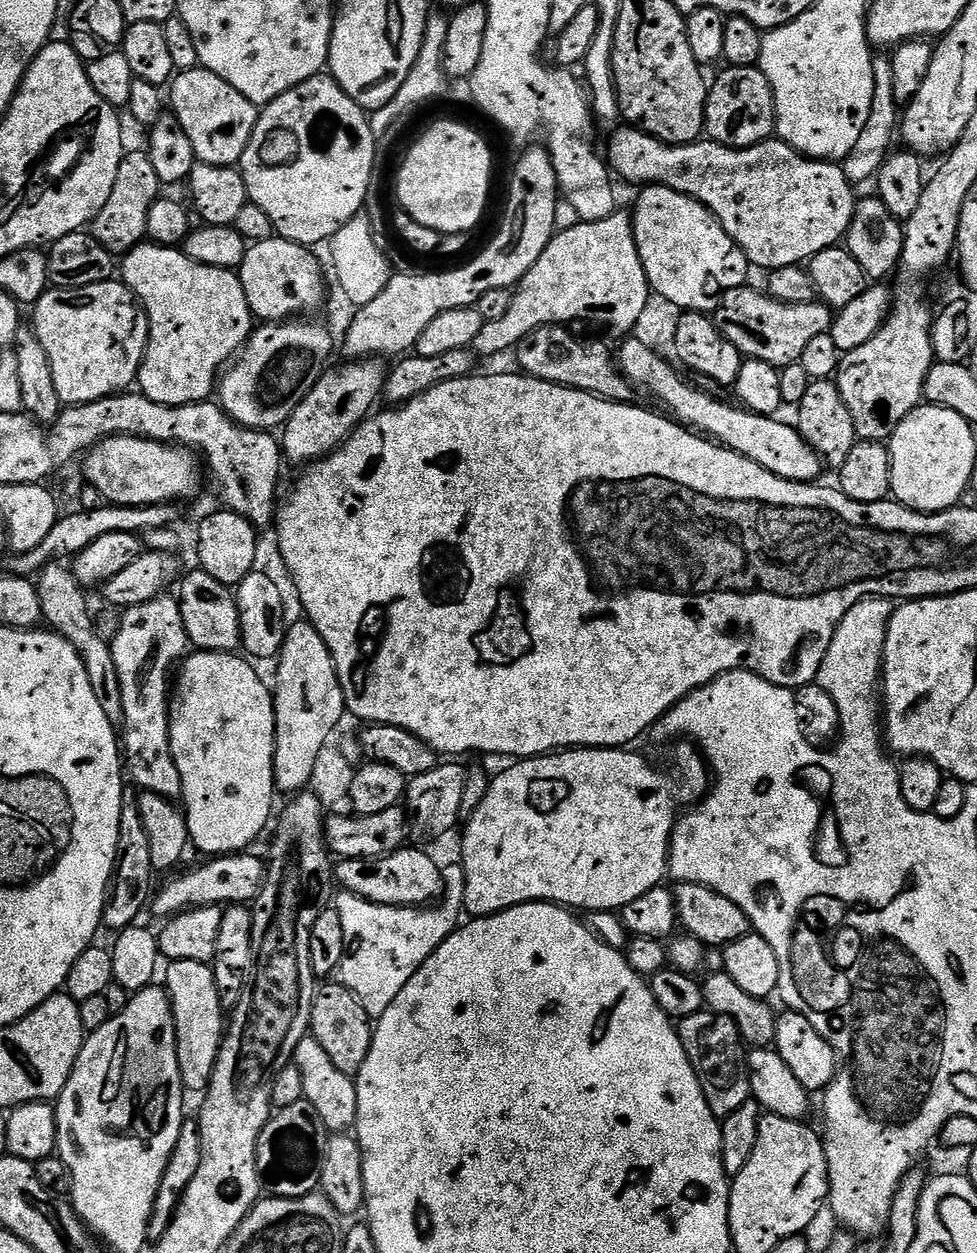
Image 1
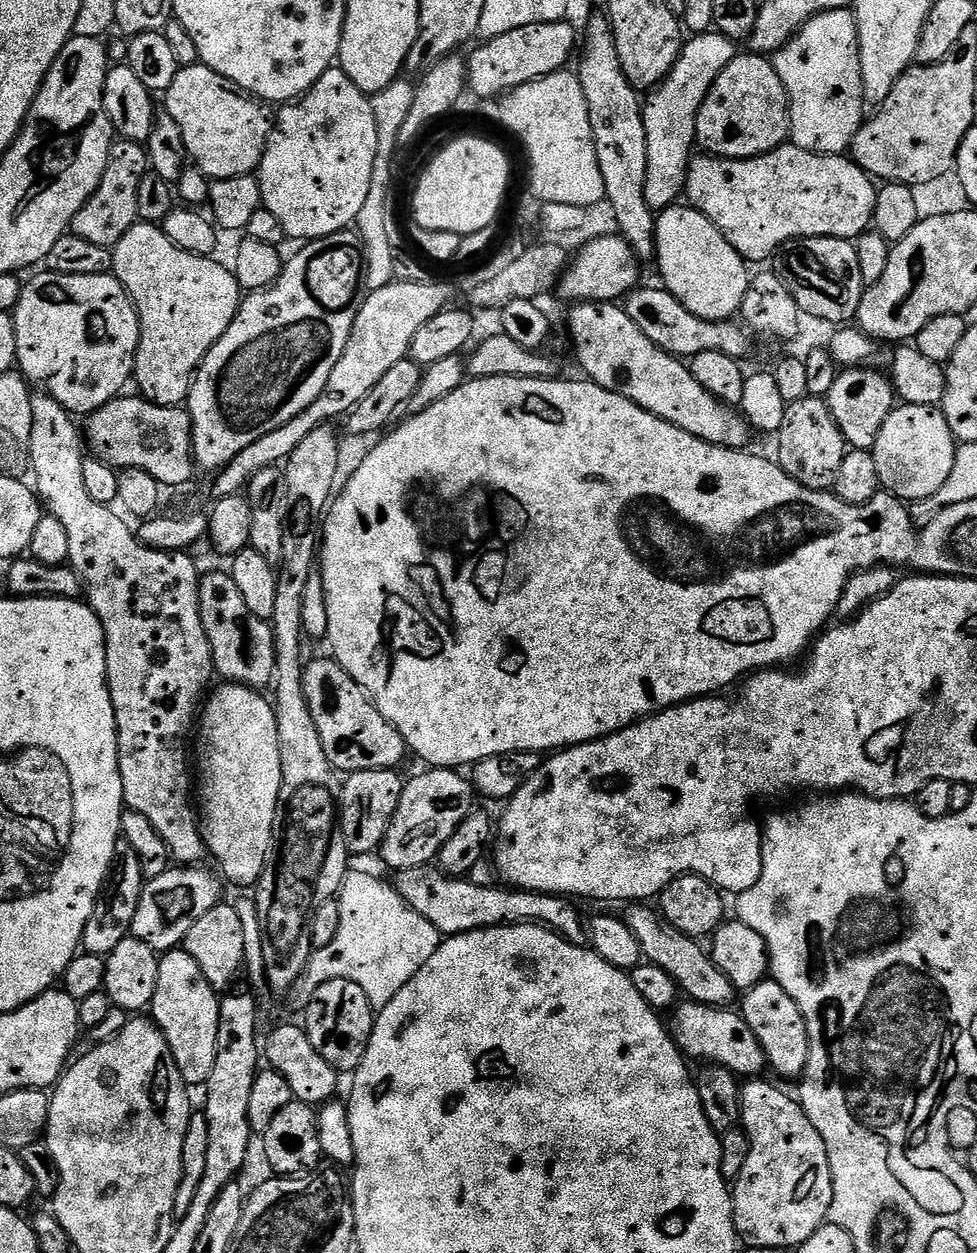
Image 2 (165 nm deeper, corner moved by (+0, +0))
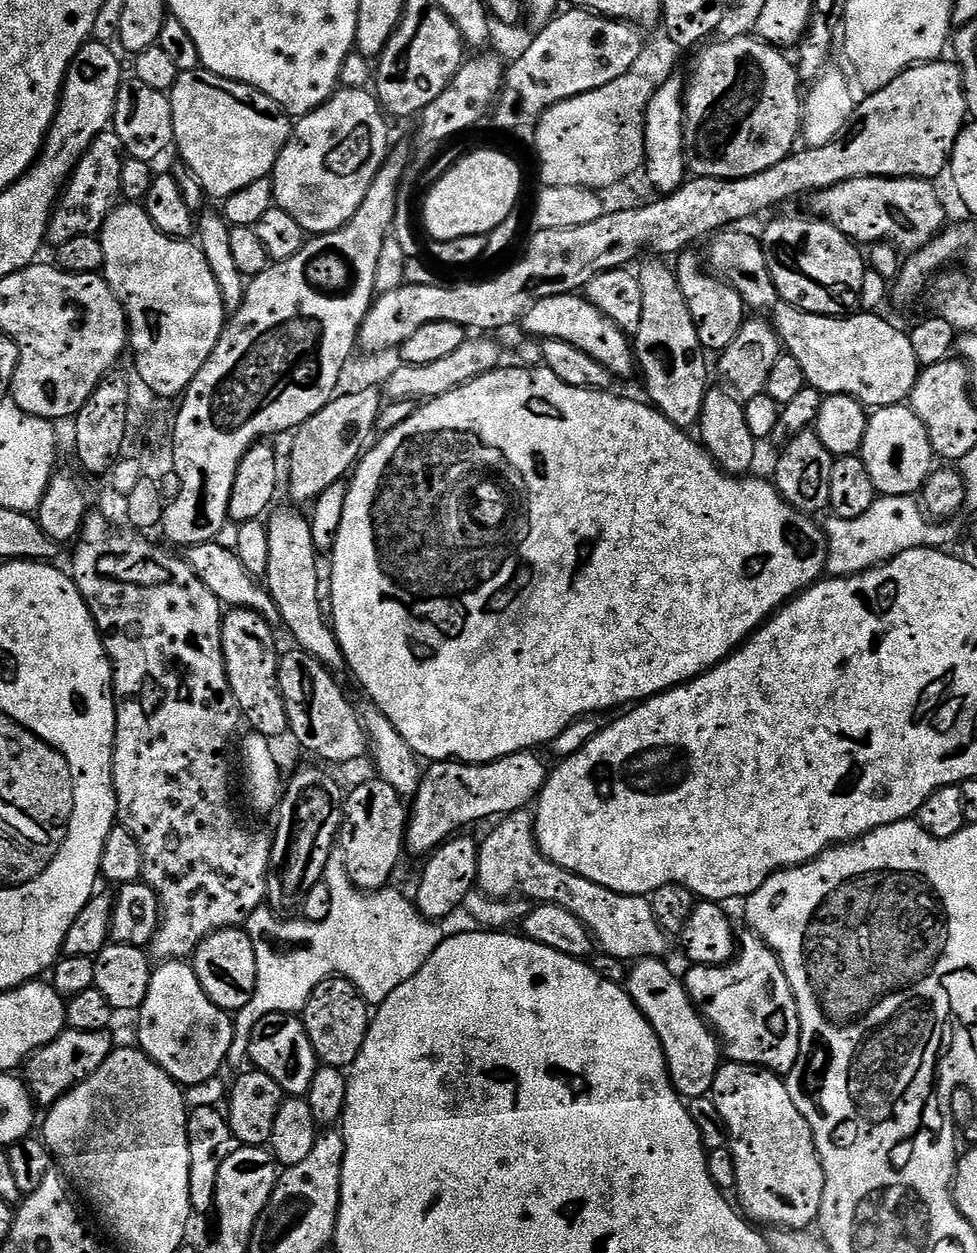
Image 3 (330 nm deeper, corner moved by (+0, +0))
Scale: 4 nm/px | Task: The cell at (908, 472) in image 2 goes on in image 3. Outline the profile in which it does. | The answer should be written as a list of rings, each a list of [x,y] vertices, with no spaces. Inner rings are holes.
[[[904,404],[878,408],[869,415],[866,438],[858,455],[882,496],[916,496],[934,471],[934,453],[926,426],[922,426],[918,414]]]

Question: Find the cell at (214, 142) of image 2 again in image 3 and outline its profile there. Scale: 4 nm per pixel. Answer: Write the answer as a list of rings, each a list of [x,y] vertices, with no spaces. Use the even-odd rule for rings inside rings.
[[[203,66],[190,70],[189,72],[182,72],[180,77],[174,82],[170,99],[172,101],[172,117],[174,118],[174,134],[172,138],[175,151],[180,151],[179,159],[196,175],[198,182],[202,185],[205,193],[207,193],[209,197],[217,196],[217,198],[223,198],[234,194],[238,190],[242,190],[242,186],[250,186],[250,182],[258,182],[259,180],[265,179],[265,177],[271,173],[273,166],[275,166],[278,154],[284,149],[286,142],[292,136],[293,121],[290,119],[288,113],[280,107],[280,104],[274,102],[274,98],[262,94],[257,88],[249,84],[243,84],[237,80],[227,80],[218,74],[208,72]]]

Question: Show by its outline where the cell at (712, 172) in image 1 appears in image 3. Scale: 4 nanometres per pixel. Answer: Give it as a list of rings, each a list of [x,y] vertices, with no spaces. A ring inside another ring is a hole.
[[[854,178],[815,193],[811,197],[812,208],[816,211],[813,213],[819,219],[833,224],[843,236],[847,236],[853,242],[859,242],[864,246],[887,242],[911,254],[930,243],[946,227],[944,204],[940,201],[934,185],[932,180],[914,178]]]

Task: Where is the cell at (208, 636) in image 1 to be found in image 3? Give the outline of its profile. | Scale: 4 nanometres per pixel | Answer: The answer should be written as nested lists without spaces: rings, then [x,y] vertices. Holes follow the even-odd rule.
[[[228,608],[223,613],[220,625],[226,678],[230,682],[230,690],[234,690],[234,698],[238,698],[241,717],[247,727],[260,736],[277,738],[285,735],[288,732],[288,715],[278,686],[281,653],[276,652],[273,625],[252,608]]]

